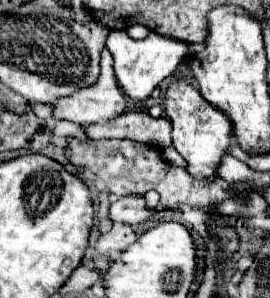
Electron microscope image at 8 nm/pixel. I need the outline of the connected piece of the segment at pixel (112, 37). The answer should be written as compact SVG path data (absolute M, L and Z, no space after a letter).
M110 31L108 39L106 39L106 47L110 49L110 53L114 57L114 71L116 71L116 79L120 83L122 91L134 101L148 99L150 93L170 73L174 73L176 67L186 57L186 43L182 43L178 39L170 39L170 37L164 37L164 35L158 35L158 33L150 33L146 39L134 41L134 39L128 37L126 31Z

